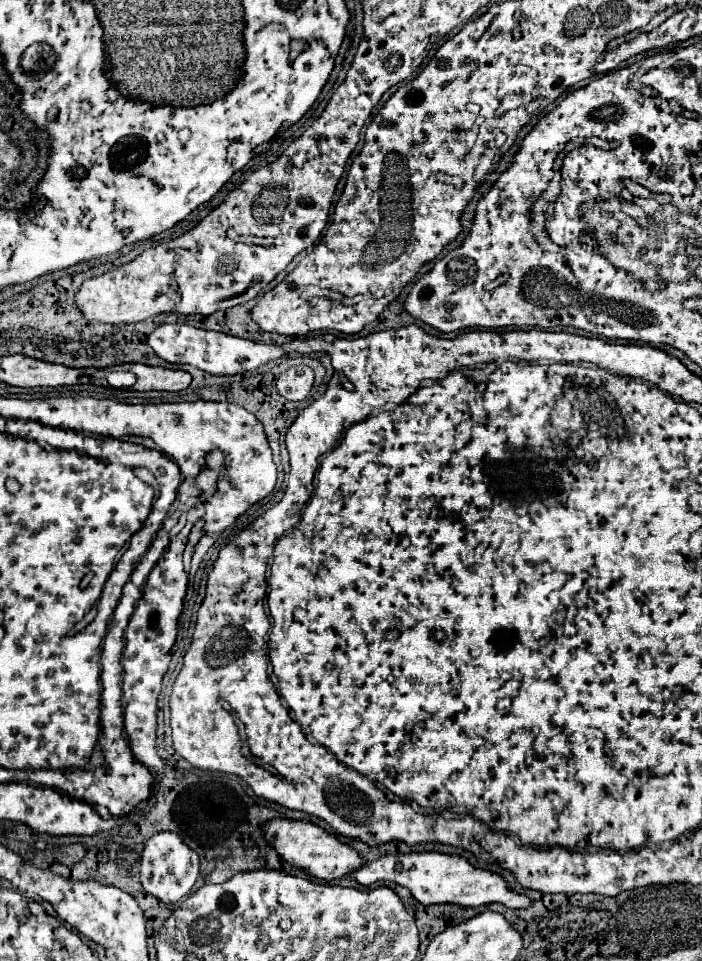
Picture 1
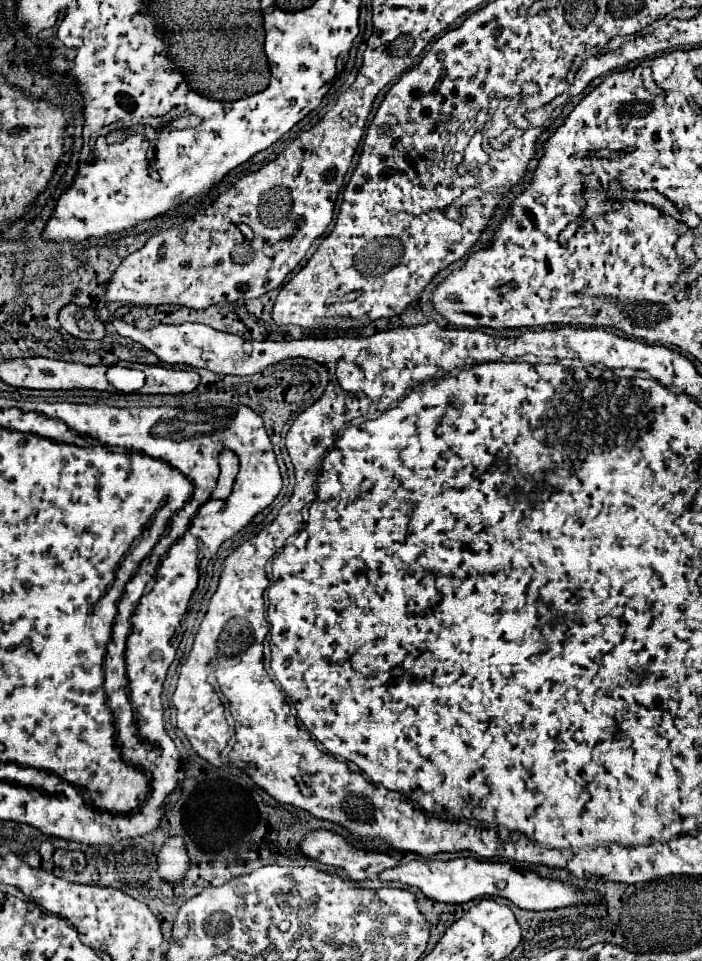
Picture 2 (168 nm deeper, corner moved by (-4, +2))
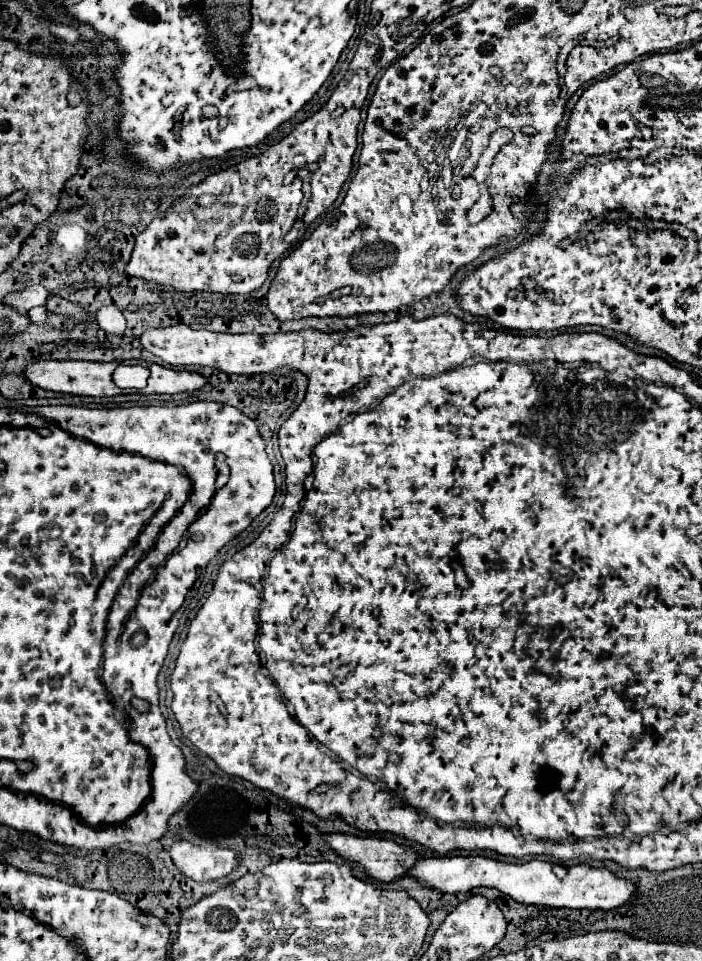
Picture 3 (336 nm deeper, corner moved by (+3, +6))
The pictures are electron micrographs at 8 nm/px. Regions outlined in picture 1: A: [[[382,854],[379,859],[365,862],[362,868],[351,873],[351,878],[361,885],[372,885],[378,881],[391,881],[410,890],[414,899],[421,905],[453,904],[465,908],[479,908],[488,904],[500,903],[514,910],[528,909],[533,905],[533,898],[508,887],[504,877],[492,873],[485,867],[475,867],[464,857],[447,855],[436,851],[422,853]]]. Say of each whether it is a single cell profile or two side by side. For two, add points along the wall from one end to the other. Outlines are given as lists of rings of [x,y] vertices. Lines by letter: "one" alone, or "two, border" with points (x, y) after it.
A: one

